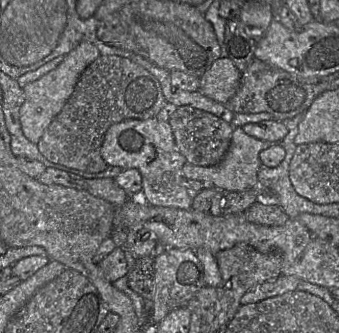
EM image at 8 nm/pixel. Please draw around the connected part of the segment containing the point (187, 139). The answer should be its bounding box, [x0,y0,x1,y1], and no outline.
[169,106,234,167]

